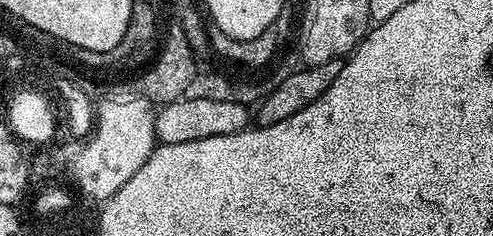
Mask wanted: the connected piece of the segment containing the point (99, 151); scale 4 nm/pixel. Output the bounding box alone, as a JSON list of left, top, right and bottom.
[74,99,158,198]

